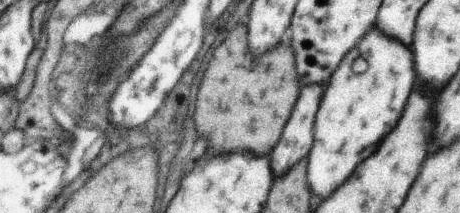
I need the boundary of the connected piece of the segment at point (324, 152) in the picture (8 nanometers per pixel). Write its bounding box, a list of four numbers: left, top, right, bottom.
[309,27,415,197]

